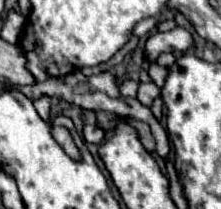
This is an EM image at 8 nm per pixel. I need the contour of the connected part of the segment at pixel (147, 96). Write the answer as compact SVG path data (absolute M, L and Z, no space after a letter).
M147 81L147 83L141 83L141 85L139 85L139 95L137 95L137 99L139 99L143 105L151 107L153 99L159 97L159 95L161 95L161 89L159 89L153 81Z

